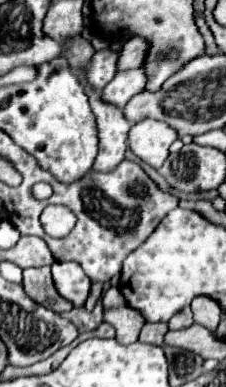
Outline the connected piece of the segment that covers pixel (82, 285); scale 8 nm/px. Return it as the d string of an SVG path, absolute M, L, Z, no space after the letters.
M74 261L70 263L54 263L52 265L52 279L60 297L70 301L74 307L84 307L88 293L90 293L90 279L82 271L82 267Z

